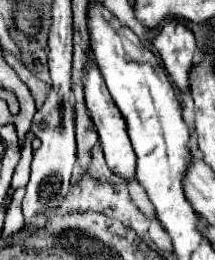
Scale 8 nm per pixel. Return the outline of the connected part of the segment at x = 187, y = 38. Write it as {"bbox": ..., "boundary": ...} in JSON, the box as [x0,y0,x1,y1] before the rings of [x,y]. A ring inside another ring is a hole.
{"bbox":[153,20,195,90],"boundary":[[[169,20],[161,26],[153,46],[157,48],[167,74],[171,76],[173,84],[181,90],[189,90],[189,70],[193,68],[193,54],[195,54],[195,36],[193,32],[179,20]]]}

